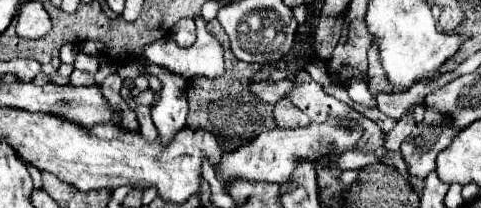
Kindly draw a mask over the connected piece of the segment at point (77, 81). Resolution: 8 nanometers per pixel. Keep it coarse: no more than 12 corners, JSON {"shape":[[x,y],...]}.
{"shape":[[74,69],[74,85],[94,85],[94,75]]}

